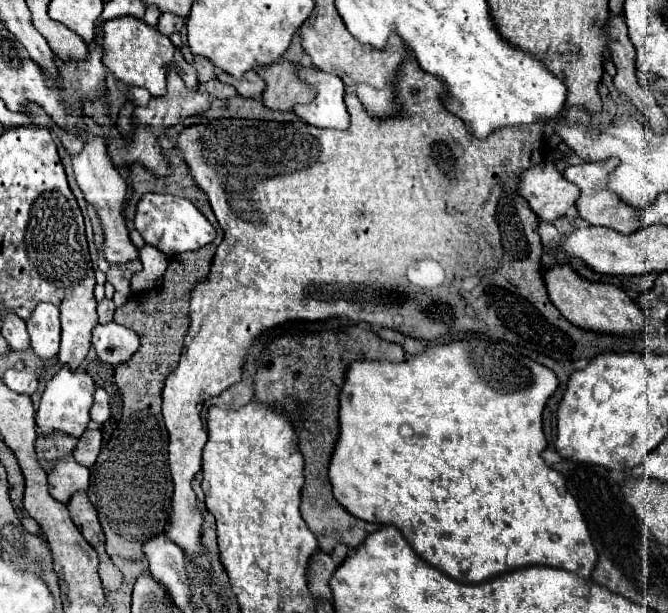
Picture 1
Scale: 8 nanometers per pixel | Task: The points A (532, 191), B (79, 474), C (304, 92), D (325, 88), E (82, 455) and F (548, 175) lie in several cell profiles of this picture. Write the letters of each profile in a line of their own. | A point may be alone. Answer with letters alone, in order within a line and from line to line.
A F
B
C
D
E

